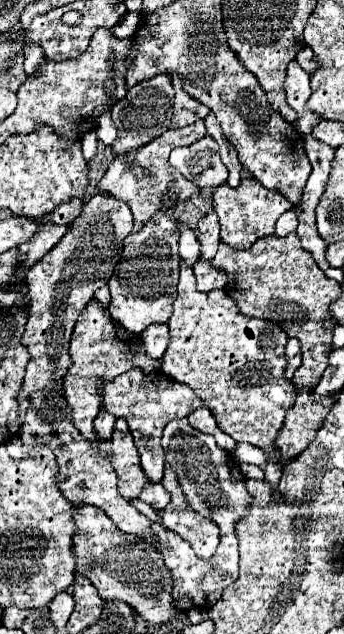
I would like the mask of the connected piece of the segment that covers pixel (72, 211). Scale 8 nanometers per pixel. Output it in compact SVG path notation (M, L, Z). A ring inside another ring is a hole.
M71 201L71 203L63 203L59 205L51 215L45 215L41 221L55 221L58 225L67 225L73 223L75 217L79 217L81 213L81 207L83 207L83 201Z

